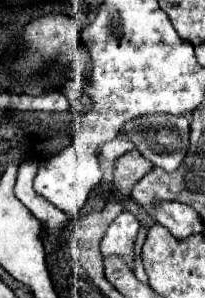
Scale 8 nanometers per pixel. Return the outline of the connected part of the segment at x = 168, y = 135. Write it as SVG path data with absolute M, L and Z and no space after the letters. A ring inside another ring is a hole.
M143 116L141 126L135 132L123 132L119 138L127 138L137 144L141 156L153 166L165 172L175 172L189 148L189 120L185 116ZM141 134L141 142L137 138Z

